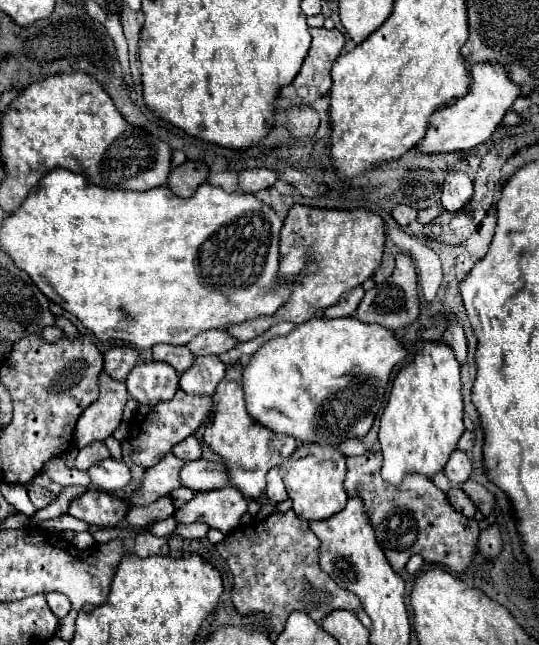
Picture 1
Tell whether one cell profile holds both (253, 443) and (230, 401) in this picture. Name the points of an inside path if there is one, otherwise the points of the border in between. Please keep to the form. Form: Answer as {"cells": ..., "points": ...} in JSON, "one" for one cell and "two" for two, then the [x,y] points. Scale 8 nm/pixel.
{"cells":"one","points":[[237,425]]}

